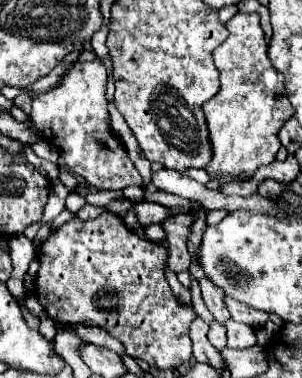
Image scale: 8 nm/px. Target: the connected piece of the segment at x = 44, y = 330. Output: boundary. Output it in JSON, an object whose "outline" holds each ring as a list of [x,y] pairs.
{"outline":[[[42,312],[39,316],[41,326],[39,332],[51,343],[54,343],[54,338],[57,334],[53,327],[53,321],[48,317],[46,312]]]}

